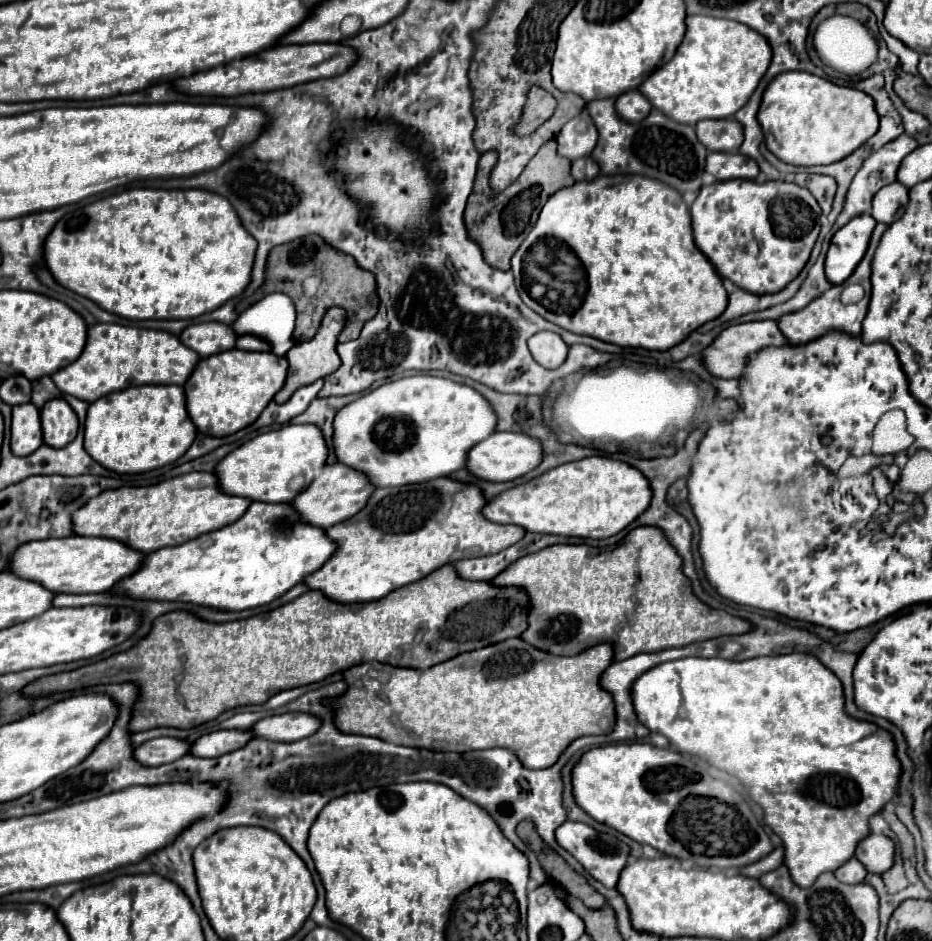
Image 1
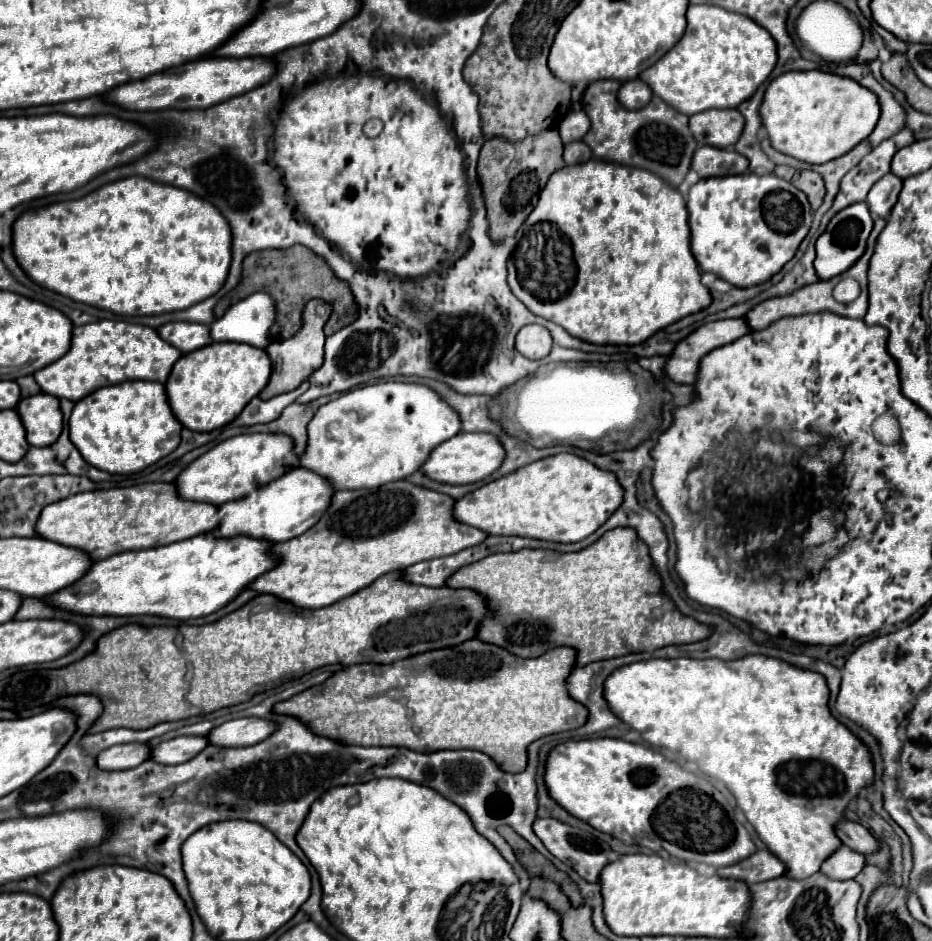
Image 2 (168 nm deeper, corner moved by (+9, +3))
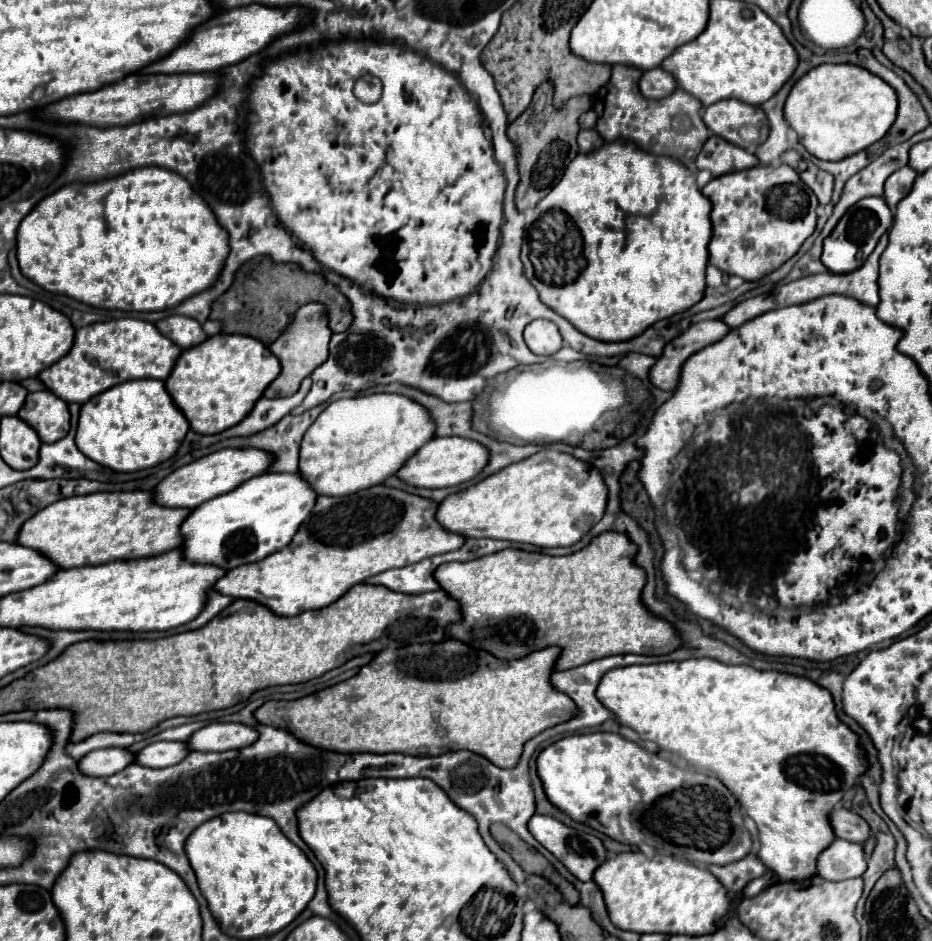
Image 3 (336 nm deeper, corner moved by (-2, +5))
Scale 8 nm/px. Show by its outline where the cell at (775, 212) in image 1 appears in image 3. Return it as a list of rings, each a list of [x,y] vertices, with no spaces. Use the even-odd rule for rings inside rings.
[[[757,165],[711,179],[703,195],[713,203],[709,263],[723,273],[757,281],[793,257],[817,223],[817,197],[789,165]]]

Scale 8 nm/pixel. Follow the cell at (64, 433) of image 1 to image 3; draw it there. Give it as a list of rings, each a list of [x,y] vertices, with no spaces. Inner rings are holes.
[[[47,389],[29,393],[17,417],[31,425],[43,443],[55,443],[69,431],[67,403]]]

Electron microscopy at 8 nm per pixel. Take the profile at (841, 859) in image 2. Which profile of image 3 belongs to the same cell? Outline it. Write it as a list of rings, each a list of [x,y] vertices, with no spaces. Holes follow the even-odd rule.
[[[835,839],[817,857],[817,875],[827,881],[843,881],[861,877],[867,869],[863,847],[859,843]]]

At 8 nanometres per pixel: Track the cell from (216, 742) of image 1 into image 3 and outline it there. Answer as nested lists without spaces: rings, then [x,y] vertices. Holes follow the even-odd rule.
[[[159,741],[159,743],[149,743],[139,753],[135,753],[135,761],[133,763],[143,765],[143,767],[151,767],[151,769],[161,769],[161,767],[169,767],[169,765],[181,763],[187,753],[189,751],[187,751],[185,743]]]

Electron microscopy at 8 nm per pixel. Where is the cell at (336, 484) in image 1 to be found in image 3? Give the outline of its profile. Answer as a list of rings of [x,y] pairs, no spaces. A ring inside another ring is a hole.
[[[261,473],[247,479],[233,491],[209,499],[187,515],[187,519],[181,523],[183,559],[199,565],[215,565],[225,571],[261,561],[291,541],[291,535],[295,535],[299,529],[299,523],[309,519],[315,499],[315,491],[311,491],[299,473]]]

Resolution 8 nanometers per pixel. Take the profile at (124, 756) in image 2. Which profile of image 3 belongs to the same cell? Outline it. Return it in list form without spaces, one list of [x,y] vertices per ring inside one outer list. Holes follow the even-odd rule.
[[[109,747],[109,749],[91,751],[89,755],[77,761],[77,767],[83,775],[89,775],[89,777],[109,777],[131,763],[133,763],[133,753],[129,753],[127,749]]]

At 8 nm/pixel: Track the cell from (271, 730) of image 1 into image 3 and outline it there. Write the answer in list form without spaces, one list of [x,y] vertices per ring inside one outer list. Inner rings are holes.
[[[209,723],[195,731],[187,741],[189,751],[229,751],[229,749],[239,749],[247,747],[251,741],[255,741],[257,731],[253,727],[241,725],[241,723]]]

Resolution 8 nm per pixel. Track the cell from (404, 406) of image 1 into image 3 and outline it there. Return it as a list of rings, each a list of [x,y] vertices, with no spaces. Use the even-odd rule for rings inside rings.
[[[375,393],[353,399],[339,399],[333,401],[307,429],[307,435],[303,435],[303,443],[299,447],[299,475],[317,495],[353,495],[355,491],[383,483],[403,465],[403,459],[409,459],[429,439],[431,419],[427,419],[427,413],[417,403],[411,403],[411,399],[403,395]]]

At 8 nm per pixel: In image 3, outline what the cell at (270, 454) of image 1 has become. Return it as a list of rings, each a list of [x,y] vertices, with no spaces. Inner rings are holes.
[[[221,449],[207,457],[201,457],[189,465],[183,465],[169,473],[155,489],[153,489],[153,501],[161,507],[183,507],[183,509],[195,509],[201,503],[223,495],[235,487],[239,487],[243,481],[261,475],[263,473],[263,455],[259,451],[239,451],[239,449]]]

